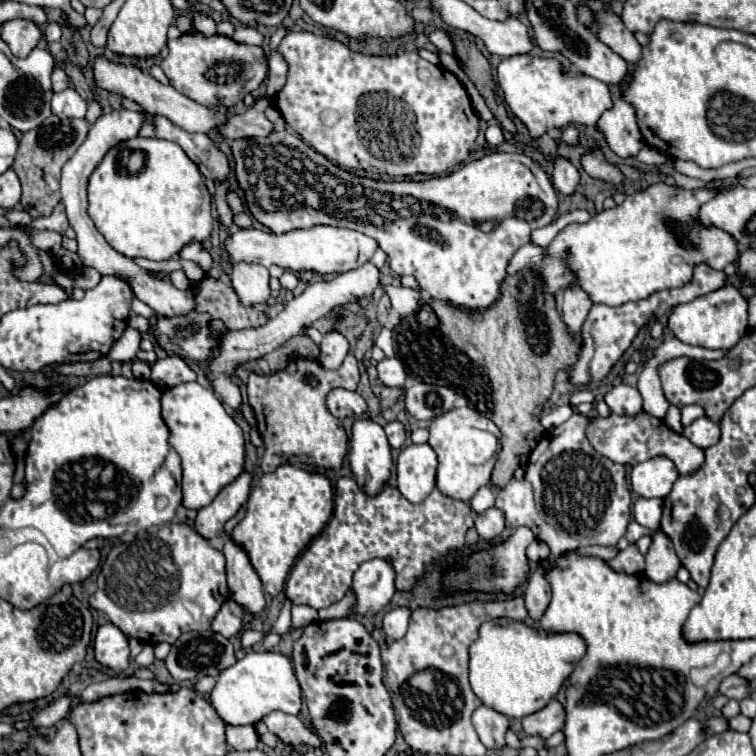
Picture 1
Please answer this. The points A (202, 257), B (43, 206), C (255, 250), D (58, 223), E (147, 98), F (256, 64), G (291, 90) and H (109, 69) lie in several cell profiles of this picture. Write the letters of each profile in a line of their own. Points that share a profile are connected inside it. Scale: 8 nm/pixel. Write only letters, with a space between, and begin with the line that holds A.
A
B
C
D
E H
F
G

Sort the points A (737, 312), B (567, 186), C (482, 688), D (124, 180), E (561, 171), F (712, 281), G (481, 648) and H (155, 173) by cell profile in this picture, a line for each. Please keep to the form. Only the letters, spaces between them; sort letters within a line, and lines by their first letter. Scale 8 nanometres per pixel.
A
B E
C G
D H
F

